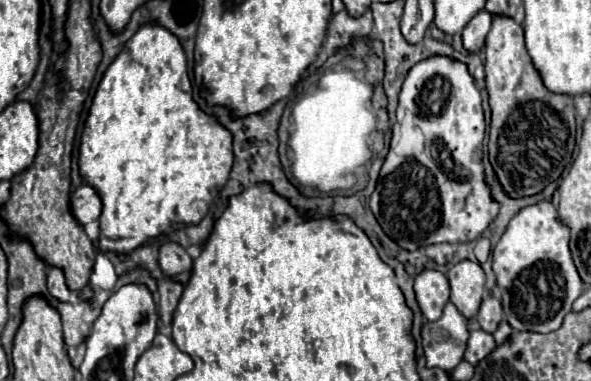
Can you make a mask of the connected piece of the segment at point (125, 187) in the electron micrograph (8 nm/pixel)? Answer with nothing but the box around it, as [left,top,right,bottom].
[79,24,233,254]

